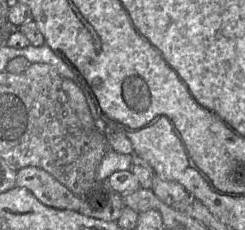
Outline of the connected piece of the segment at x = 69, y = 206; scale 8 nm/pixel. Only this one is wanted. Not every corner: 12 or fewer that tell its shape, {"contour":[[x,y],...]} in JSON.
{"contour":[[41,168],[17,170],[16,185],[46,206],[79,210],[79,197]]}

